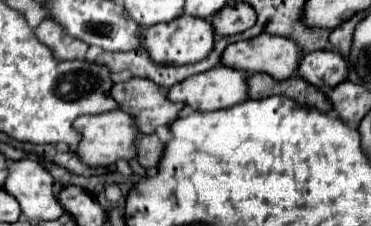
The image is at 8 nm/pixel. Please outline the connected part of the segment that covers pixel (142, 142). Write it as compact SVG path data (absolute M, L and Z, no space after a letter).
M141 134L135 140L137 148L137 162L143 168L157 168L161 154L163 154L163 142L155 134Z

